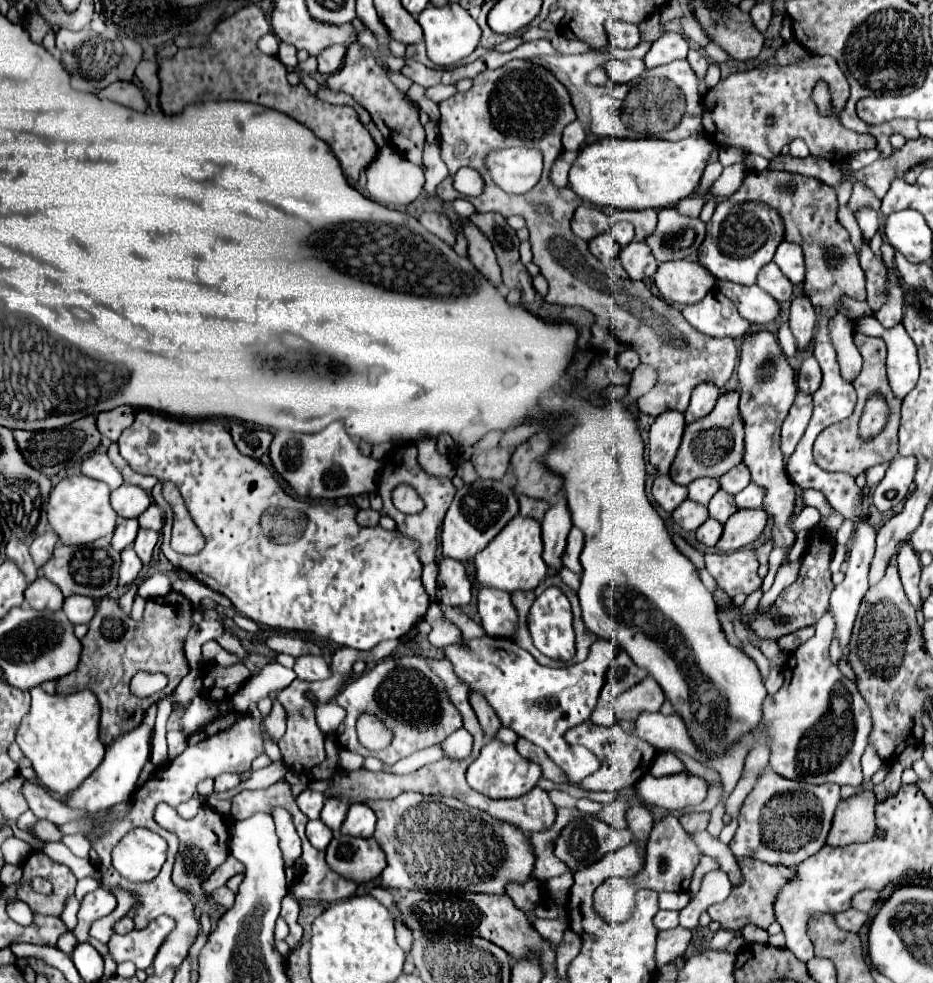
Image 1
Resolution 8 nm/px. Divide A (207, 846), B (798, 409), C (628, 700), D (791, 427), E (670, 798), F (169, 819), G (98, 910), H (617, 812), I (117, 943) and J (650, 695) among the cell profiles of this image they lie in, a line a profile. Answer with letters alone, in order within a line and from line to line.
A F
B D
C J
E
G
H
I

